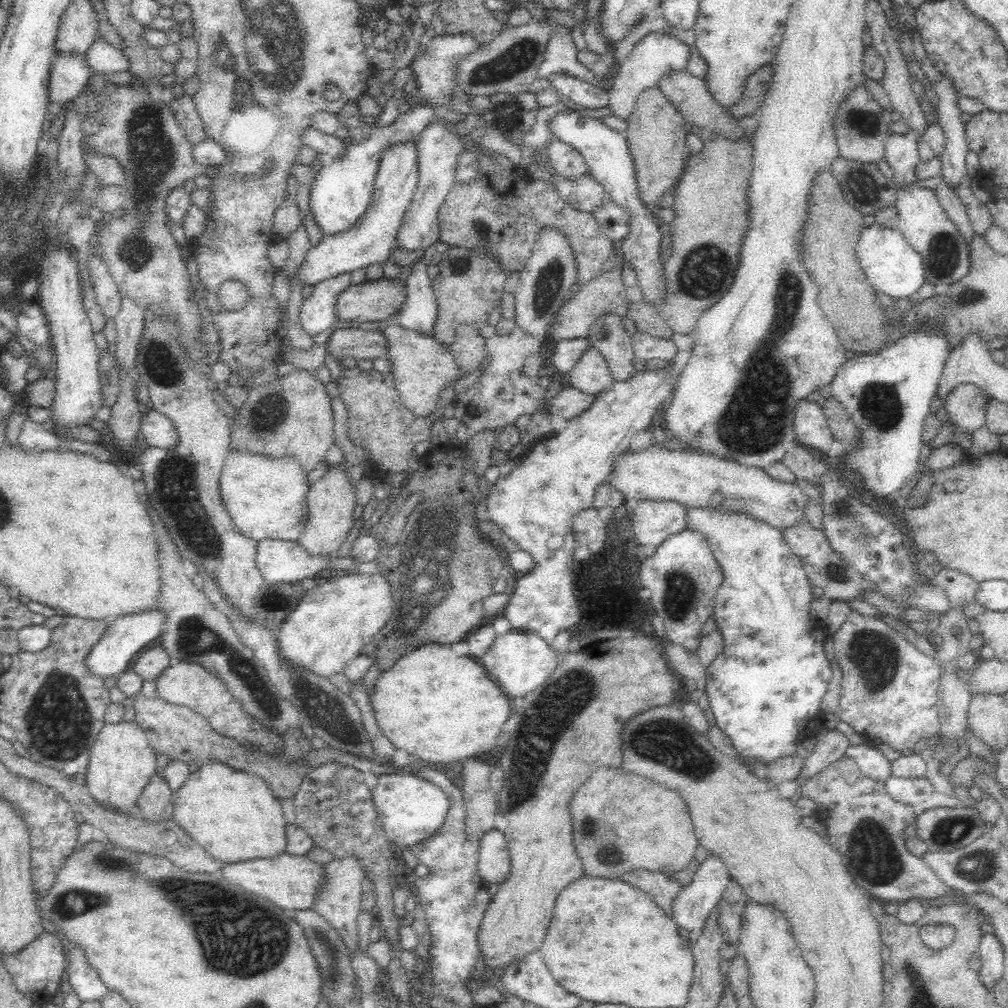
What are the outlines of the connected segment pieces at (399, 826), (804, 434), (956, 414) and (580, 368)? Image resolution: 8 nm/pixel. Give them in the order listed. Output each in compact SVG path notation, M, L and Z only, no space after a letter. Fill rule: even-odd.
M384 774L377 777L377 785L371 794L380 827L396 851L414 848L420 842L434 838L446 822L451 809L448 795L432 781L418 775Z
M802 399L798 402L793 420L795 438L803 446L816 448L827 454L835 438L827 425L827 418L819 402Z
M970 383L960 384L944 400L944 407L948 418L973 432L985 425L988 399L978 386Z
M594 347L582 354L578 364L569 373L569 386L592 395L604 393L615 382L607 360Z

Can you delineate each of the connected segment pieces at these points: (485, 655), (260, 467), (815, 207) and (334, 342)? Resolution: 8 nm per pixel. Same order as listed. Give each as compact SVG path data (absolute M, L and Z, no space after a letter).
M490 623L470 632L466 636L466 642L470 648L470 657L477 658L486 668L488 676L502 685L504 692L510 696L522 696L528 694L528 690L540 686L554 671L558 660L556 652L552 652L544 638L532 630L512 629L507 634L497 636Z
M230 448L220 476L220 495L238 529L247 537L257 541L296 540L310 522L308 474L292 454L276 458Z
M823 170L812 180L807 194L807 209L800 228L800 264L818 286L818 306L834 326L845 350L871 353L886 344L885 318L874 300L874 290L866 280L857 258L856 240L864 227L863 214L844 198L841 183L832 170Z
M339 328L329 331L327 351L339 360L374 360L388 355L388 337L382 330Z

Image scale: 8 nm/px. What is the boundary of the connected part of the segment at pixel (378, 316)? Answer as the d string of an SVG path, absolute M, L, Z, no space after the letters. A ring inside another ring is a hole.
M377 278L348 286L336 302L338 319L351 322L387 321L405 301L404 278Z

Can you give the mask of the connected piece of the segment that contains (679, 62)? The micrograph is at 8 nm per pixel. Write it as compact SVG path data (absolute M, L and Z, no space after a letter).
M661 32L648 33L620 62L621 67L607 89L609 94L608 108L610 108L612 115L624 123L628 123L632 117L638 93L649 86L656 85L657 80L664 73L686 68L689 59L690 49L684 42Z

